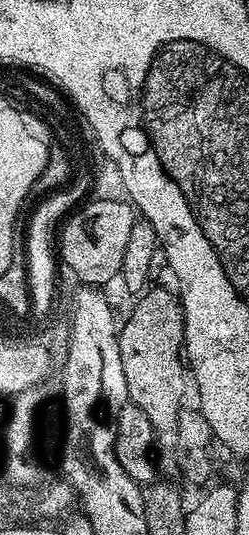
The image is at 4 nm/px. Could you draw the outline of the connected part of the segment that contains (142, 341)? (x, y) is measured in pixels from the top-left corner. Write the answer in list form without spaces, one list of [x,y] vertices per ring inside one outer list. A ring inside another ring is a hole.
[[[160,285],[146,290],[136,301],[138,303],[125,325],[122,324],[118,330],[118,350],[121,351],[127,398],[130,404],[141,408],[153,427],[158,472],[175,475],[179,471],[174,452],[177,419],[183,407],[181,401],[185,393],[185,379],[187,380],[183,362],[182,302],[172,290],[164,289]]]

